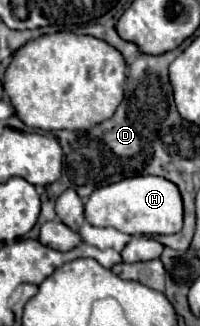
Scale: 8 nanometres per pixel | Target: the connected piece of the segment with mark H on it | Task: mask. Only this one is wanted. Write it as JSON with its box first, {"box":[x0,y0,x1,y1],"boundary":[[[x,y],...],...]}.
{"box":[86,177,182,235],"boundary":[[[162,177],[122,179],[110,187],[100,187],[86,203],[86,219],[96,227],[114,227],[128,235],[170,235],[182,229],[182,197],[178,187]]]}

